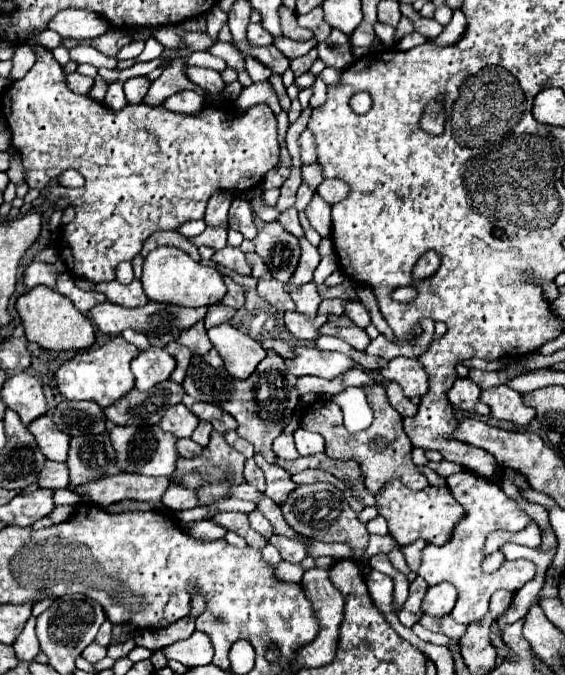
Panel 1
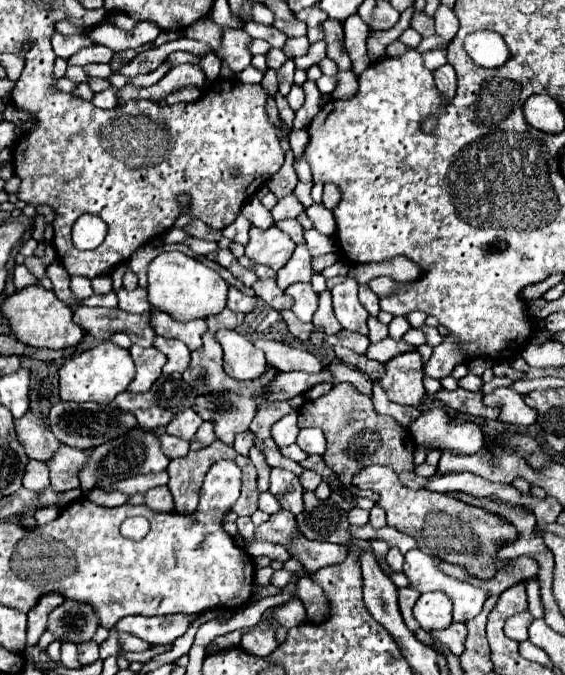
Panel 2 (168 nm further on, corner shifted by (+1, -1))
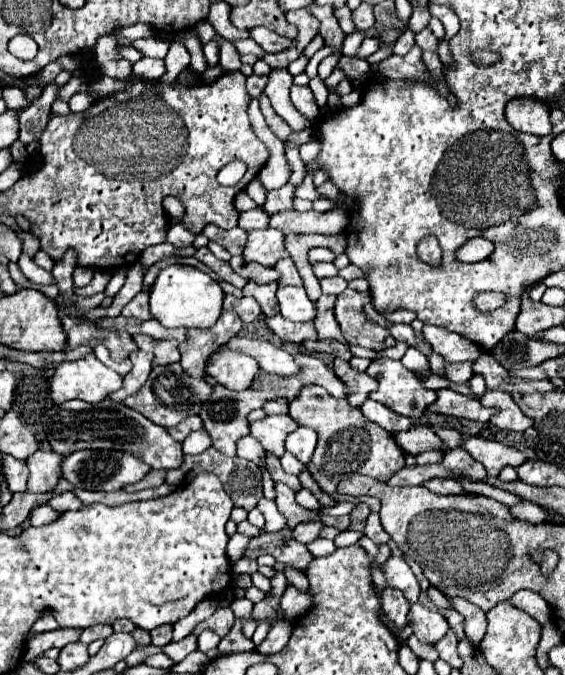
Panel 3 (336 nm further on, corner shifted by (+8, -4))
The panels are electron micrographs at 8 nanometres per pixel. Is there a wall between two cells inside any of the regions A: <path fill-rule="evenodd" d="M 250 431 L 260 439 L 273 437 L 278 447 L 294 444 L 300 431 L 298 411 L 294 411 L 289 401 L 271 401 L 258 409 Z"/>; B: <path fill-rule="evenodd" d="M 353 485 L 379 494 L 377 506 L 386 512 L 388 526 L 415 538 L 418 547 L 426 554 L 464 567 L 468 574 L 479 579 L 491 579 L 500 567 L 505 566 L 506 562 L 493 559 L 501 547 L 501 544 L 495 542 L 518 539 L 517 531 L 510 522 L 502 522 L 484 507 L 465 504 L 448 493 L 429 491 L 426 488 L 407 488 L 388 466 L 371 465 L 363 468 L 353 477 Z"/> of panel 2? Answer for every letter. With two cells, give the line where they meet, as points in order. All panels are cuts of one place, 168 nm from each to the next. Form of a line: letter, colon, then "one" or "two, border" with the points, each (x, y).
A: two, border (293, 411), (291, 410), (280, 417), (270, 427), (269, 433), (271, 436)
B: one

